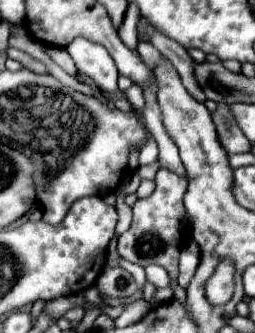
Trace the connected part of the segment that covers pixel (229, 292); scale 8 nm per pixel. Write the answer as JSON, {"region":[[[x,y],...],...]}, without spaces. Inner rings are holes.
{"region":[[[225,257],[225,259],[221,259],[217,269],[209,277],[209,281],[205,283],[205,297],[215,307],[225,305],[233,297],[233,287],[235,287],[233,261],[229,257]],[[227,275],[229,275],[229,281],[227,281]]]}

